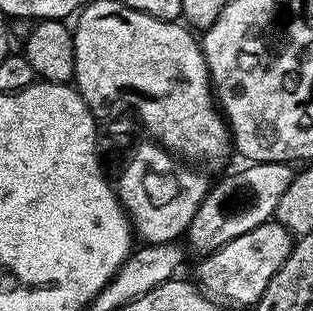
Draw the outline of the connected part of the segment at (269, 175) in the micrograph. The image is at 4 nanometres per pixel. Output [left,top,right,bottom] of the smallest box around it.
[185,162,292,256]

